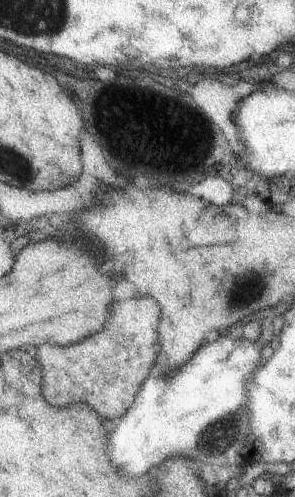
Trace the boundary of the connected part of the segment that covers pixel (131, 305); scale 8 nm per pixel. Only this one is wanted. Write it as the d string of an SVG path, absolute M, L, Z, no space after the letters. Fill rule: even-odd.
M153 298L111 302L109 318L101 332L71 346L37 346L35 359L41 366L43 398L55 408L73 403L89 405L101 420L121 418L157 354L157 320L159 306L157 302L153 304Z

